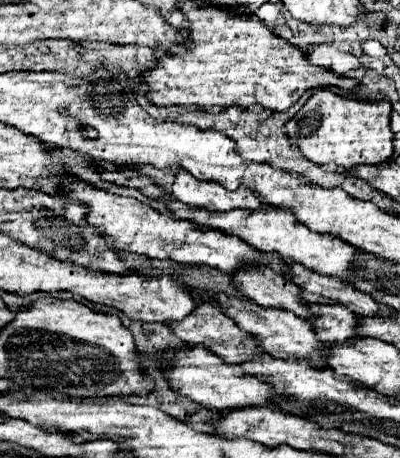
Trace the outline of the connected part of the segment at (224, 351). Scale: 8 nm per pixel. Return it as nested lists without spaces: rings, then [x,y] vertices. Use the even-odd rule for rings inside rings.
[[[198,303],[198,307],[182,321],[176,321],[176,323],[170,323],[170,331],[182,339],[184,343],[190,343],[190,345],[202,345],[206,349],[210,349],[212,353],[216,353],[218,357],[222,357],[226,363],[230,365],[240,365],[248,359],[254,357],[256,349],[258,349],[258,341],[250,335],[246,335],[244,331],[238,331],[238,325],[228,319],[226,315],[220,313],[220,309],[212,303]]]

